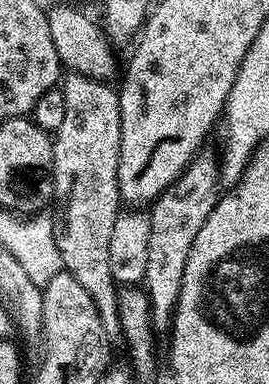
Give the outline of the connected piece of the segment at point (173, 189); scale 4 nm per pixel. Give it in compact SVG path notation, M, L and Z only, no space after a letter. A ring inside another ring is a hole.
M200 153L179 175L179 180L150 204L149 259L141 283L151 302L151 325L156 332L171 330L171 318L175 315L177 297L181 293L181 277L185 277L185 261L189 261L189 249L193 249L201 225L205 225L209 213L215 208L218 187L221 187L218 158L214 154Z

